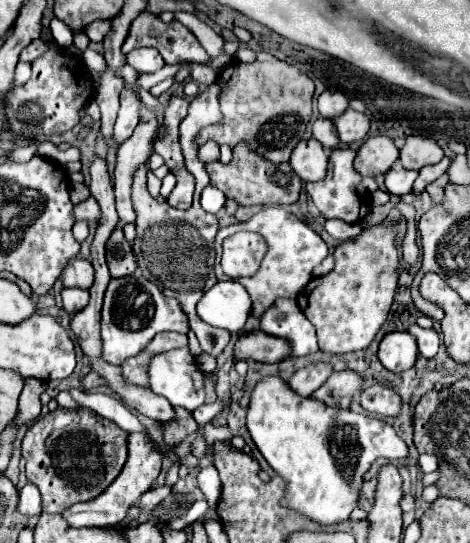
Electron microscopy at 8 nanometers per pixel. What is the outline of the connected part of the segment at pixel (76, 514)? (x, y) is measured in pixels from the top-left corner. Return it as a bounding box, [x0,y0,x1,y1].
[62,433,162,527]

